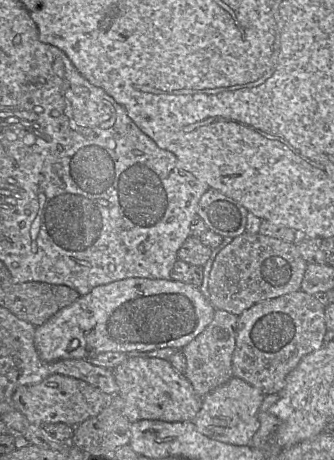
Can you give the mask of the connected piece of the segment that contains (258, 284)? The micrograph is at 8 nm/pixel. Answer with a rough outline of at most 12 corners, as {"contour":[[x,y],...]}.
{"contour":[[244,232],[214,259],[209,302],[239,316],[301,290],[296,242]]}

